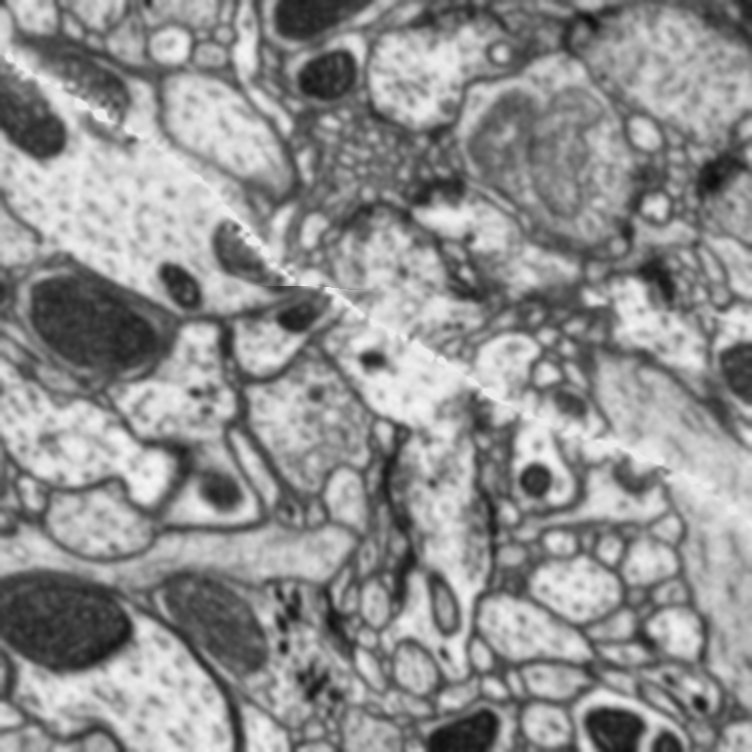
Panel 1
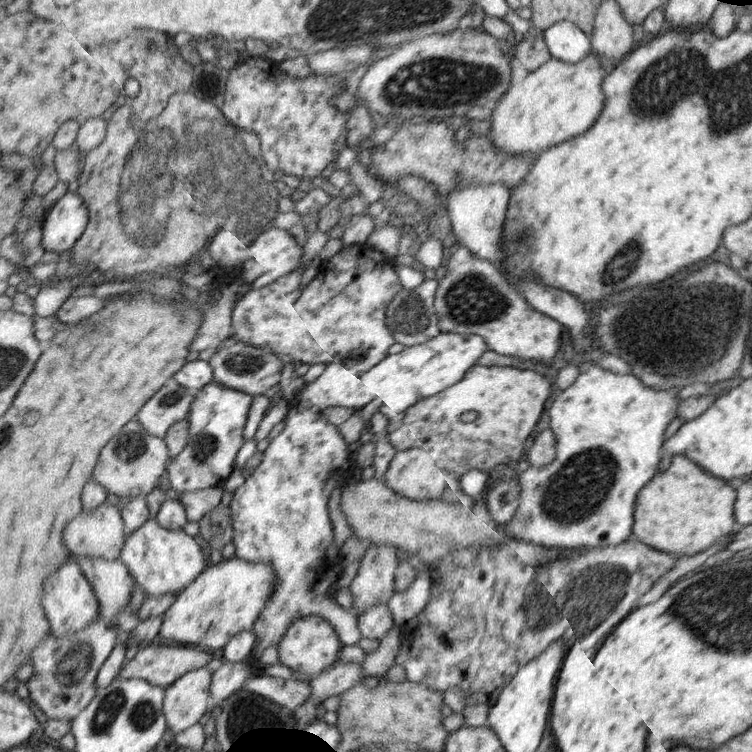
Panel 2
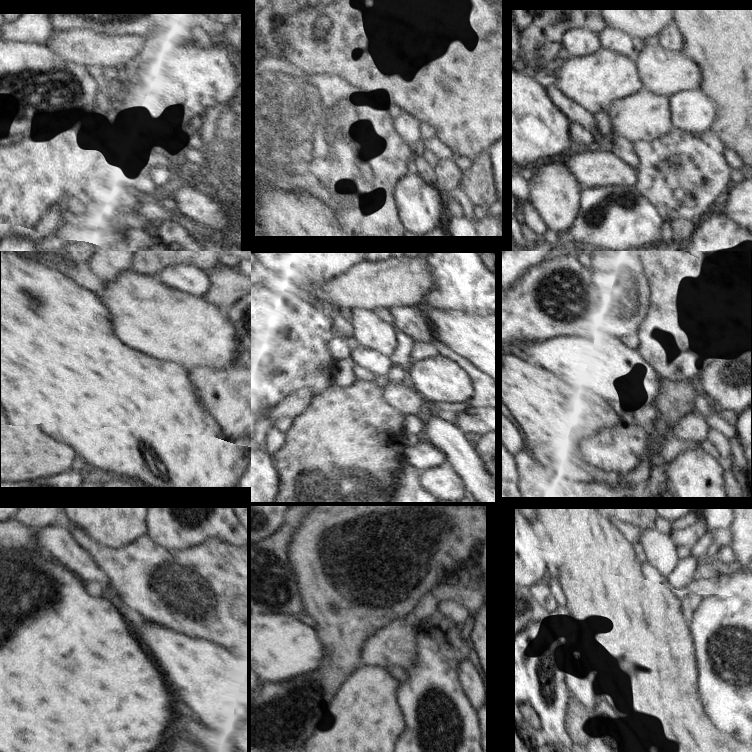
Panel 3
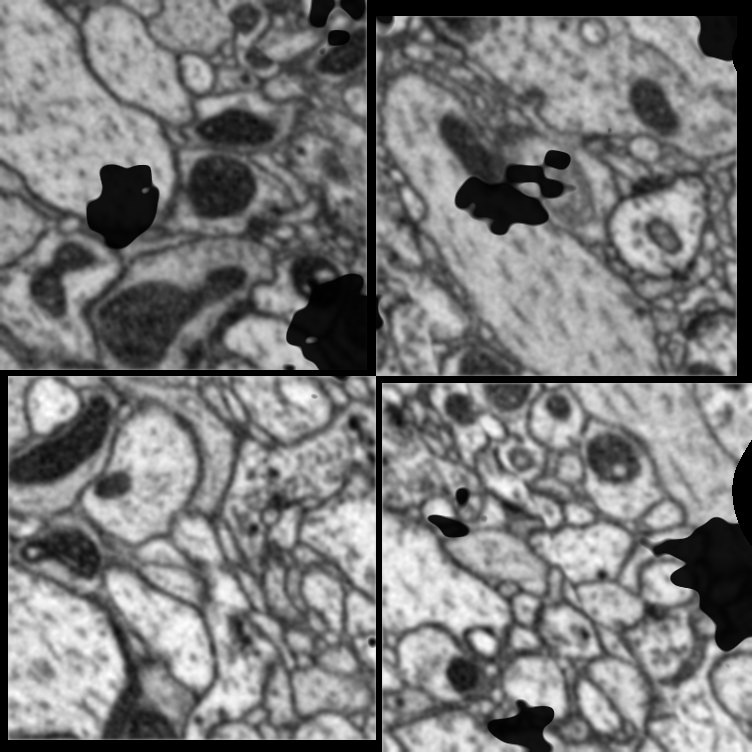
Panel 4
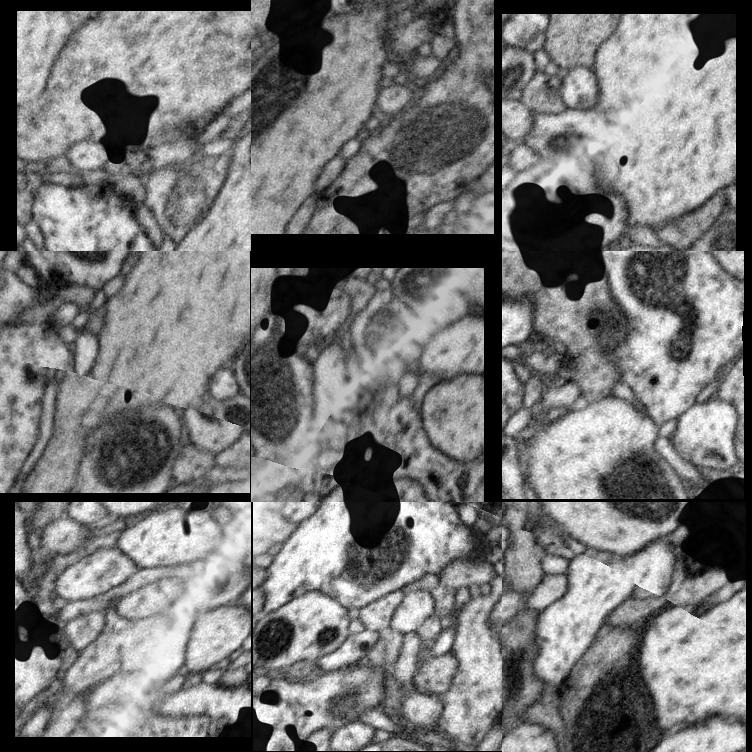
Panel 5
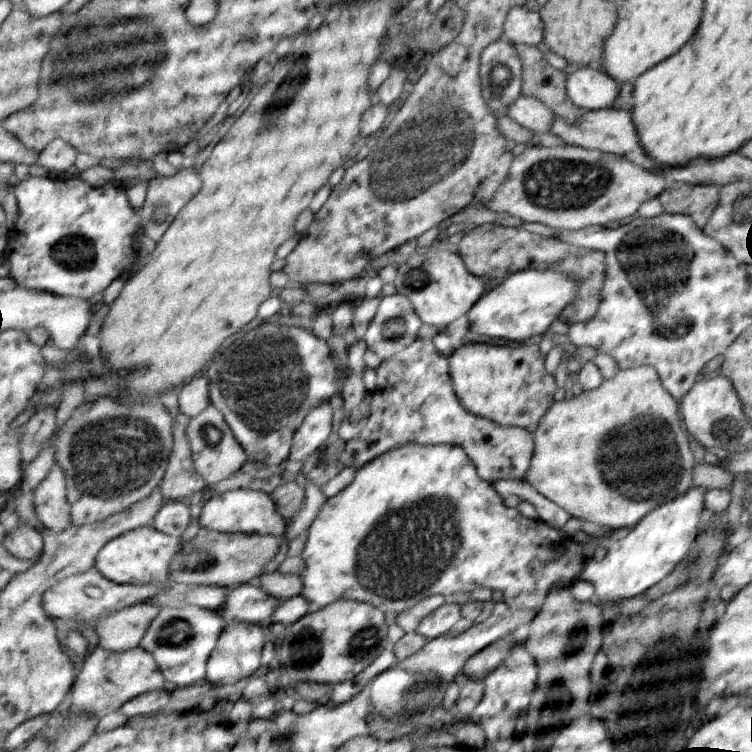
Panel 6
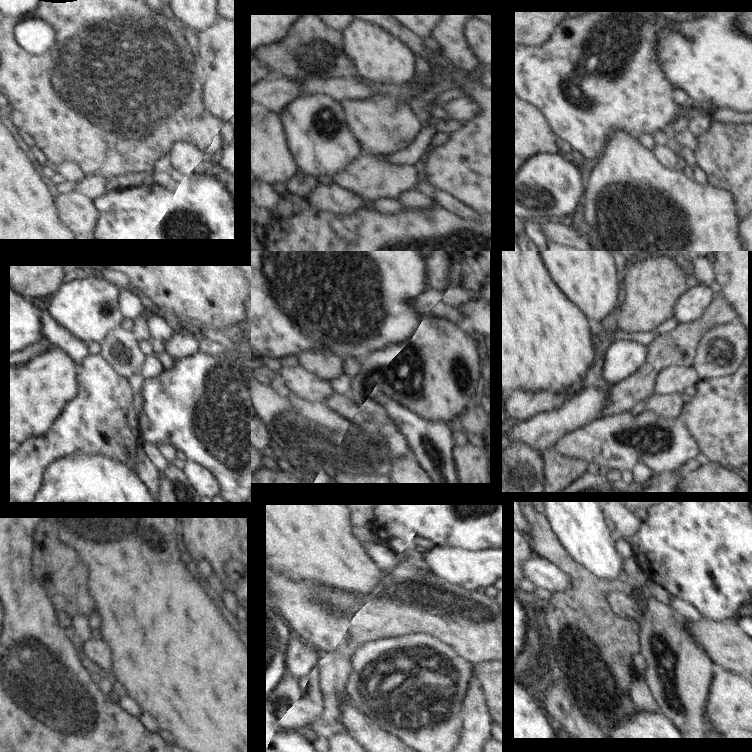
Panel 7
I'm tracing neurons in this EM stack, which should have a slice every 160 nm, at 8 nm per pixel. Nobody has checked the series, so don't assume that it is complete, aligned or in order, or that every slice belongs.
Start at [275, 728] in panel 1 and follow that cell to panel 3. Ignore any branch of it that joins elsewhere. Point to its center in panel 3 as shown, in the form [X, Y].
[212, 679]

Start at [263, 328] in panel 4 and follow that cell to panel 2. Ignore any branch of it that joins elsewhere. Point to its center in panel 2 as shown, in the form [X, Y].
[278, 512]

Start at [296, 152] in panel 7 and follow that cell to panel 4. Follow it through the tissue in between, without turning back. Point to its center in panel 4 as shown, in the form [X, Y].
[594, 707]

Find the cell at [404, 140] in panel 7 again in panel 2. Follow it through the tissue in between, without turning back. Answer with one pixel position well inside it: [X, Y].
[113, 589]

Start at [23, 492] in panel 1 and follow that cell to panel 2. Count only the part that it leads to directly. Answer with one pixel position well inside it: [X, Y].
[750, 507]

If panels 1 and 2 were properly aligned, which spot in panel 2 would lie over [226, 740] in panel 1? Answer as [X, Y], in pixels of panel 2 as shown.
[550, 716]

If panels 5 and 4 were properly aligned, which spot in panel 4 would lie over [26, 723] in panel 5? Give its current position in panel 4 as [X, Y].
[721, 734]

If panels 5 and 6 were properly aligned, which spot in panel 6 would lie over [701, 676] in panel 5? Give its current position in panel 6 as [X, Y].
[728, 675]

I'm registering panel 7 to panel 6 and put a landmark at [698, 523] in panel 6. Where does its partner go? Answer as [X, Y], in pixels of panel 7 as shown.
[558, 524]

